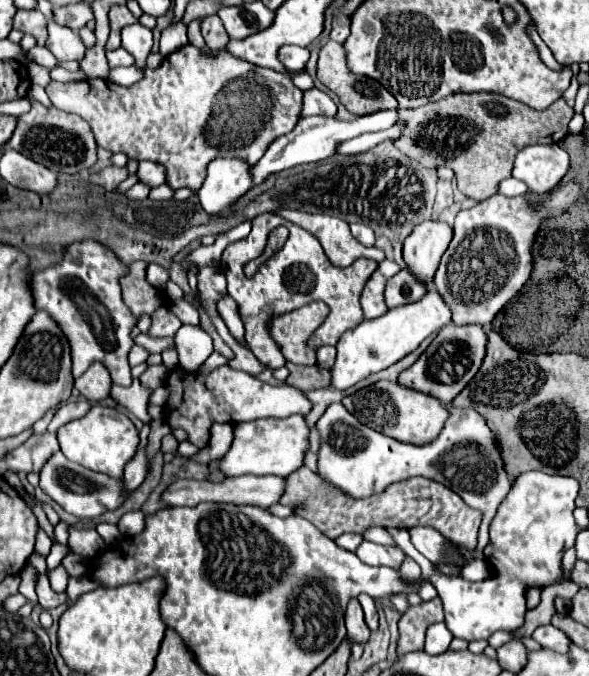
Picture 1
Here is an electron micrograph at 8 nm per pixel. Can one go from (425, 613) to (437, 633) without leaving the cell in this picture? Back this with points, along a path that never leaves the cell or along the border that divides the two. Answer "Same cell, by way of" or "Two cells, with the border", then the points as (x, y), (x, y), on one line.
Two cells, with the border (424, 649), (425, 633), (428, 631), (428, 628), (432, 624), (437, 624), (438, 622), (445, 622)

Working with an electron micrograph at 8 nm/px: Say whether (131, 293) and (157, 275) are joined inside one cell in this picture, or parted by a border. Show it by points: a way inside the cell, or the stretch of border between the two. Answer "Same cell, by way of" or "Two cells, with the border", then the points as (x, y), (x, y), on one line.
Two cells, with the border (149, 263), (149, 266), (147, 267), (148, 282), (151, 283), (152, 286), (155, 286), (157, 289), (159, 289)

